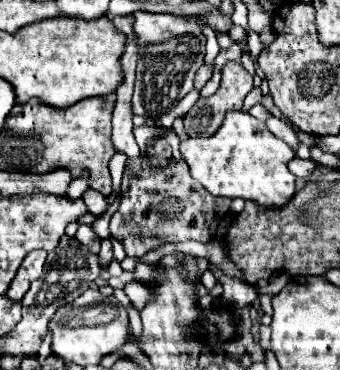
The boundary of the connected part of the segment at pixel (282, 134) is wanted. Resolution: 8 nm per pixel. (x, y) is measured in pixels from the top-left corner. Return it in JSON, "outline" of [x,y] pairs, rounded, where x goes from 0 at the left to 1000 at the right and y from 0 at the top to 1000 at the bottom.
{"outline":[[[797,314],[797,319],[785,319],[779,324],[779,341],[797,351],[797,357],[809,357],[826,378],[838,378],[862,405],[874,405],[874,389],[879,389],[879,373],[874,373],[874,362],[832,330],[832,324],[821,324],[821,319],[809,319],[809,314]]]}

